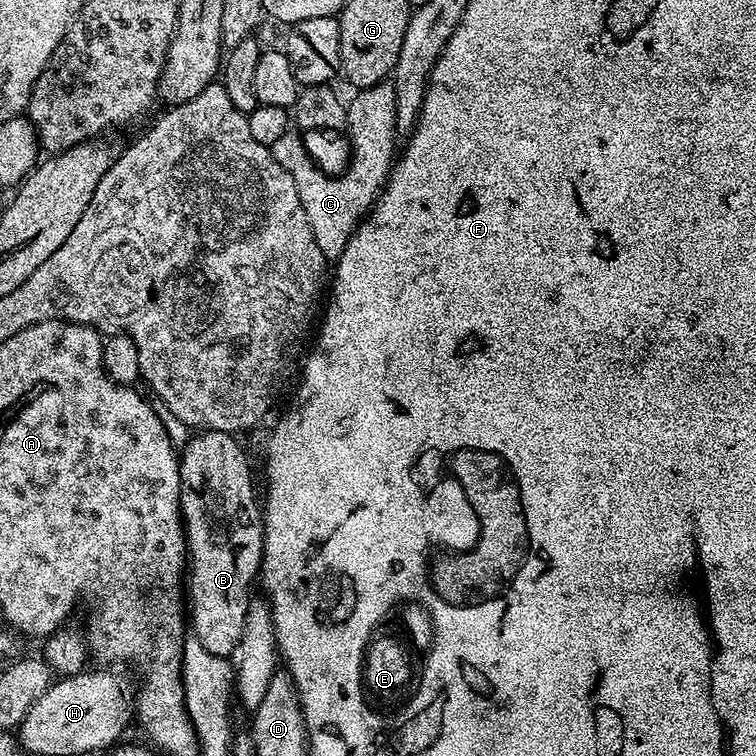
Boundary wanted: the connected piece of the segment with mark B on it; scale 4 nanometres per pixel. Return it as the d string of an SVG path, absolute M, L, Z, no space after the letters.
M197 431L189 435L180 460L180 502L186 539L190 545L190 584L192 580L194 598L190 622L194 624L195 639L202 642L202 646L210 653L225 658L235 653L236 644L244 633L246 610L253 595L252 583L257 583L261 558L264 556L262 506L257 492L254 492L251 466L235 464L235 460L244 456L236 440L239 439L230 432Z

